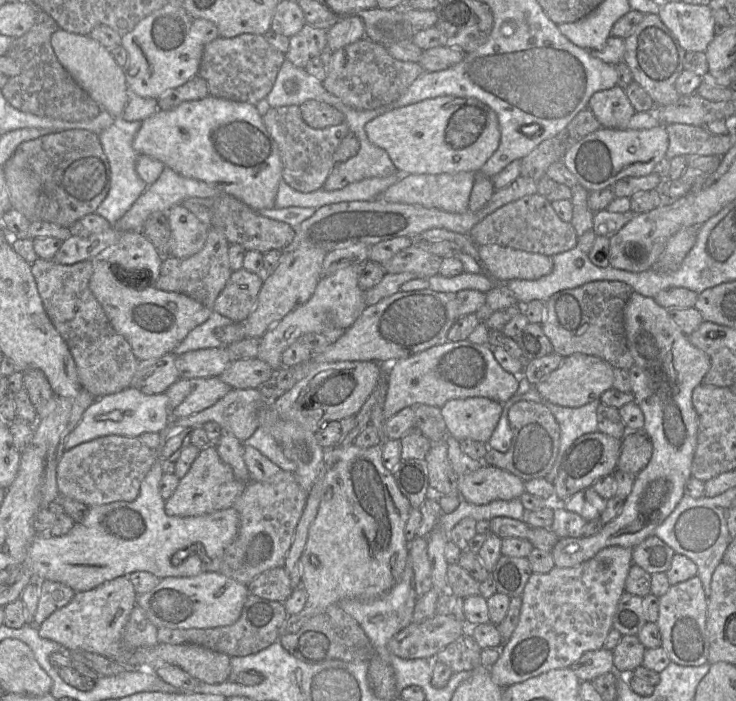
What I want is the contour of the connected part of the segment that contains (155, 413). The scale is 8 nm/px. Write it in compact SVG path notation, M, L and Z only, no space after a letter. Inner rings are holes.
M129 387L118 393L95 399L85 410L76 427L67 436L65 451L103 436L139 437L147 432L160 433L169 425L170 419L168 397L165 393L146 395L136 388Z

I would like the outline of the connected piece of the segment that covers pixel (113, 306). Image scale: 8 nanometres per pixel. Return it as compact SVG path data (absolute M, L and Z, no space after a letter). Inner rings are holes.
M99 258L99 259L95 259L94 260L94 267L93 267L93 273L91 275L90 281L89 281L89 287L93 293L93 295L95 296L95 298L97 299L97 301L100 303L100 305L102 306L106 316L108 317L111 325L113 326L113 328L115 329L115 331L117 333L119 333L120 335L122 335L130 344L132 352L134 354L134 356L137 358L138 361L147 361L150 359L158 359L168 353L172 353L174 351L174 349L185 339L185 337L198 325L203 324L204 322L206 322L210 315L212 314L213 310L212 308L208 308L205 307L204 305L200 304L199 302L197 302L196 300L181 294L181 293L176 293L176 292L167 292L167 291L163 291L163 290L159 290L154 286L149 286L146 287L145 285L141 285L141 286L134 286L133 285L129 285L129 282L136 281L136 280L129 280L127 281L127 283L125 283L120 277L118 277L115 273L115 270L120 268L119 266L115 266L112 267L112 264L110 264L108 261L106 261L103 258Z

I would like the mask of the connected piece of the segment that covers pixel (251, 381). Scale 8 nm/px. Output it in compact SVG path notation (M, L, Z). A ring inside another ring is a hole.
M256 357L231 362L219 378L232 389L258 389L274 373L266 362Z

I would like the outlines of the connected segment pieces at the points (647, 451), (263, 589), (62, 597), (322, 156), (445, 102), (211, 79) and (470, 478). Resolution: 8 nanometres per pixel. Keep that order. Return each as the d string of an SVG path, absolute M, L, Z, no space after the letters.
M643 429L628 431L621 442L616 470L636 476L649 463L652 451L652 440Z
M284 567L267 570L255 577L248 585L249 594L271 601L284 601L294 588Z
M50 580L40 582L38 607L33 618L35 626L40 626L52 613L66 606L76 592L70 587Z
M283 106L278 108L270 107L269 111L263 116L264 125L278 146L282 162L282 181L292 189L310 193L322 189L328 175L334 169L334 153L342 140L350 134L346 122L324 129L313 129L303 120L299 106Z
M440 96L386 112L365 125L368 140L384 149L403 175L479 172L497 150L501 133L496 113L475 98Z
M241 34L233 38L218 37L205 45L198 76L206 80L210 95L256 105L263 98L267 99L285 59L285 54L269 44L263 35Z
M483 464L479 469L471 473L458 475L457 482L460 497L476 505L488 504L495 500L519 498L525 492L525 482L519 477L487 464Z

